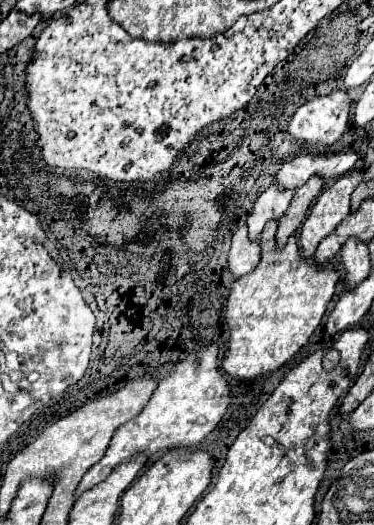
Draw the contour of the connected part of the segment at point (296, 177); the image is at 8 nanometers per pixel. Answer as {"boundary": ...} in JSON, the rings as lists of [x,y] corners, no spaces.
{"boundary":[[[336,153],[336,155],[298,155],[292,161],[284,163],[276,173],[276,183],[282,189],[298,189],[312,175],[322,177],[324,181],[338,179],[346,171],[350,171],[356,163],[356,153]]]}

